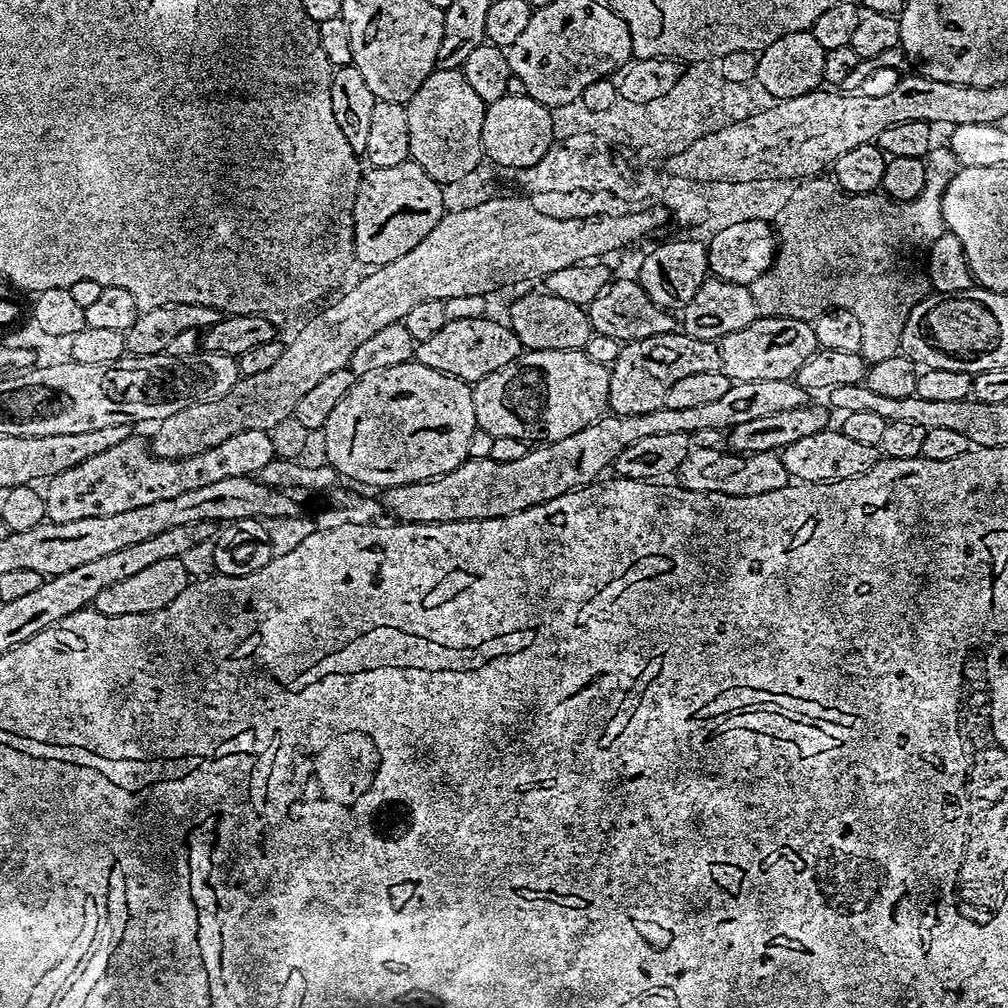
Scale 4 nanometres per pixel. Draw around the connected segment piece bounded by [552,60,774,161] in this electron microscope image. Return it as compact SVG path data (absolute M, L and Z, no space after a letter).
M694 60L681 71L678 82L674 82L674 86L667 94L662 94L662 98L653 98L650 102L630 102L618 98L614 106L609 106L607 110L590 110L580 99L553 108L552 134L556 140L573 137L579 132L611 138L621 136L642 155L663 161L683 152L698 142L698 138L720 130L722 124L737 120L773 102L774 97L759 84L729 84L722 70L713 61Z

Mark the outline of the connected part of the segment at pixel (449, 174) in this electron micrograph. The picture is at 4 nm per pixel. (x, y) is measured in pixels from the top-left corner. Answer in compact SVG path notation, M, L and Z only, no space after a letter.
M437 68L435 72L431 72L406 105L411 159L442 186L458 182L458 178L470 174L474 166L482 163L484 156L480 139L485 107L484 100L478 98L470 82L466 82L463 71Z

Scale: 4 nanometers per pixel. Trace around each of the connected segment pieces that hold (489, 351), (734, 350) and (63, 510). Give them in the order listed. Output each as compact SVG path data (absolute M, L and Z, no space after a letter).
M483 315L448 320L438 334L430 334L430 338L417 343L415 363L430 366L430 370L450 374L465 382L475 382L486 378L486 374L494 374L494 370L502 370L506 362L514 362L514 358L520 356L522 345L507 323L499 324L488 319L487 315Z
M757 315L750 326L742 326L742 330L734 330L734 334L726 334L718 341L720 349L720 366L731 380L754 382L754 378L786 378L793 379L796 371L817 350L816 335L811 323L789 316Z
M242 430L226 442L218 442L218 446L210 446L193 456L181 460L162 458L152 453L149 441L136 434L128 435L110 450L102 450L102 454L94 454L94 458L86 458L86 462L78 462L78 466L70 466L70 470L62 470L62 474L53 476L43 489L46 502L46 517L53 524L62 522L78 522L78 518L106 518L110 514L123 514L126 510L135 510L137 506L150 506L150 502L162 502L166 498L178 498L178 494L186 494L189 490L198 490L202 486L211 486L214 482L222 482L222 478L255 477L276 456L272 433L269 430Z

